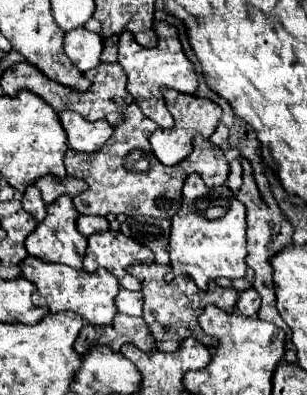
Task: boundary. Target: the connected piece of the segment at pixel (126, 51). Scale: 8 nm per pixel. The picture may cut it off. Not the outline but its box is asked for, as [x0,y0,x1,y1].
[119,20,199,128]

